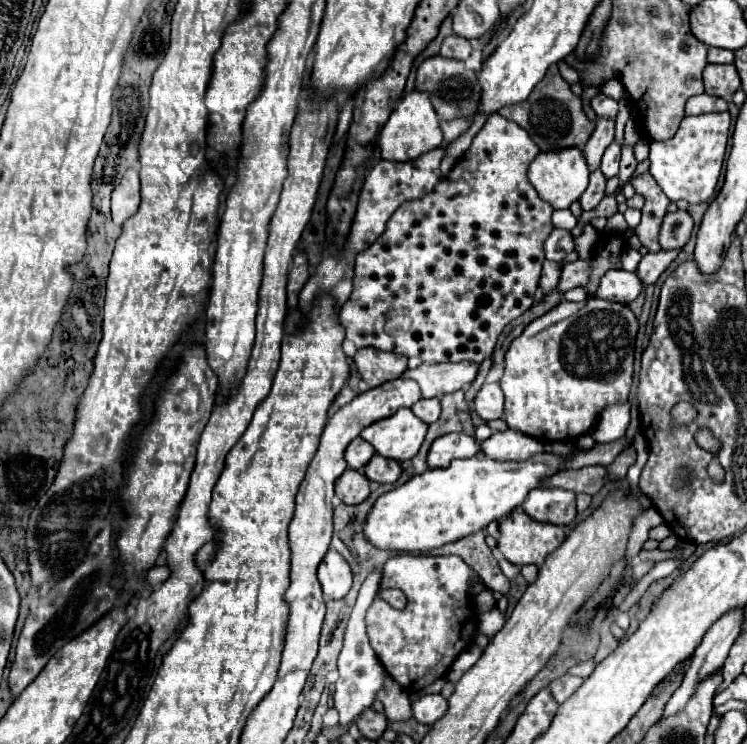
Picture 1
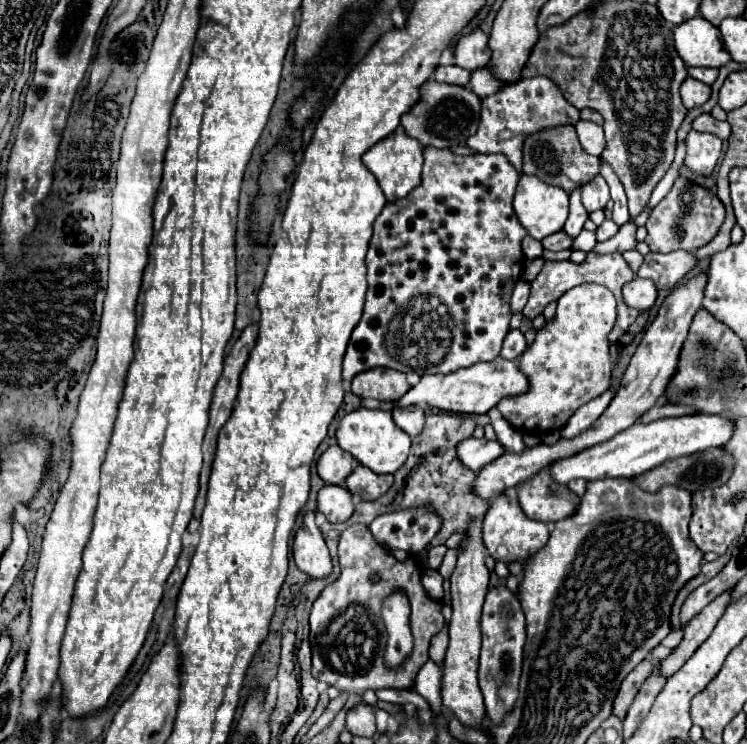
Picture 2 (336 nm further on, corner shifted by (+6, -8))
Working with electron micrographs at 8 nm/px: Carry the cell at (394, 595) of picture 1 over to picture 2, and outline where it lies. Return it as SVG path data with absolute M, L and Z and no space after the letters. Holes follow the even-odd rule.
M362 524L350 526L338 544L342 574L336 582L324 588L316 598L310 614L310 644L312 644L312 674L316 680L338 688L344 694L362 694L366 690L382 688L412 688L416 674L428 662L428 648L432 636L444 628L442 604L432 600L420 582L420 564L416 558L398 562L388 550L378 546L370 530ZM404 588L412 606L410 626L416 636L414 652L402 666L388 670L384 666L386 628L380 618L382 600L394 590ZM422 656L422 658L420 658ZM340 664L344 668L340 670Z

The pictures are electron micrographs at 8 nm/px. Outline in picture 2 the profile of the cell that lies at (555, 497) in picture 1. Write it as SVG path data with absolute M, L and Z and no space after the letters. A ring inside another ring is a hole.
M538 472L518 486L518 500L524 514L540 522L558 522L572 516L580 498L568 488L554 484L546 472Z

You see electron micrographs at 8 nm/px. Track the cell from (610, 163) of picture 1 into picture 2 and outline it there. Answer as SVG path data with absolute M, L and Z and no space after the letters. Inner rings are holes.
M598 174L596 178L592 178L592 182L586 182L582 188L582 204L588 212L606 208L610 200L610 192L608 192L608 184L606 180Z

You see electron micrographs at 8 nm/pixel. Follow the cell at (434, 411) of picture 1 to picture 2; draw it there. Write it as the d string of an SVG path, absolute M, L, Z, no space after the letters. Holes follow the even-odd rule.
M408 406L408 408L394 408L392 410L394 422L408 434L416 436L420 430L424 430L424 410L420 406Z

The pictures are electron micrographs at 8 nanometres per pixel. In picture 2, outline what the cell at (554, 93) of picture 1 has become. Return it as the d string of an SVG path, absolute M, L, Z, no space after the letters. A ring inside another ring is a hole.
M554 126L552 130L538 130L536 134L530 134L528 140L524 140L524 160L522 160L522 172L534 174L542 182L560 186L564 190L574 190L576 186L582 186L590 182L598 174L600 158L590 156L584 152L582 144L578 142L574 126Z

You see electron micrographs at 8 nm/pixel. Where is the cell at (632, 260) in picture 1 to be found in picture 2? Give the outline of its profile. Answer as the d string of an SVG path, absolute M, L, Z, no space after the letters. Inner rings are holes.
M676 250L670 254L648 254L644 264L638 270L640 278L650 278L658 290L674 288L688 270L696 264L696 258L690 252Z

